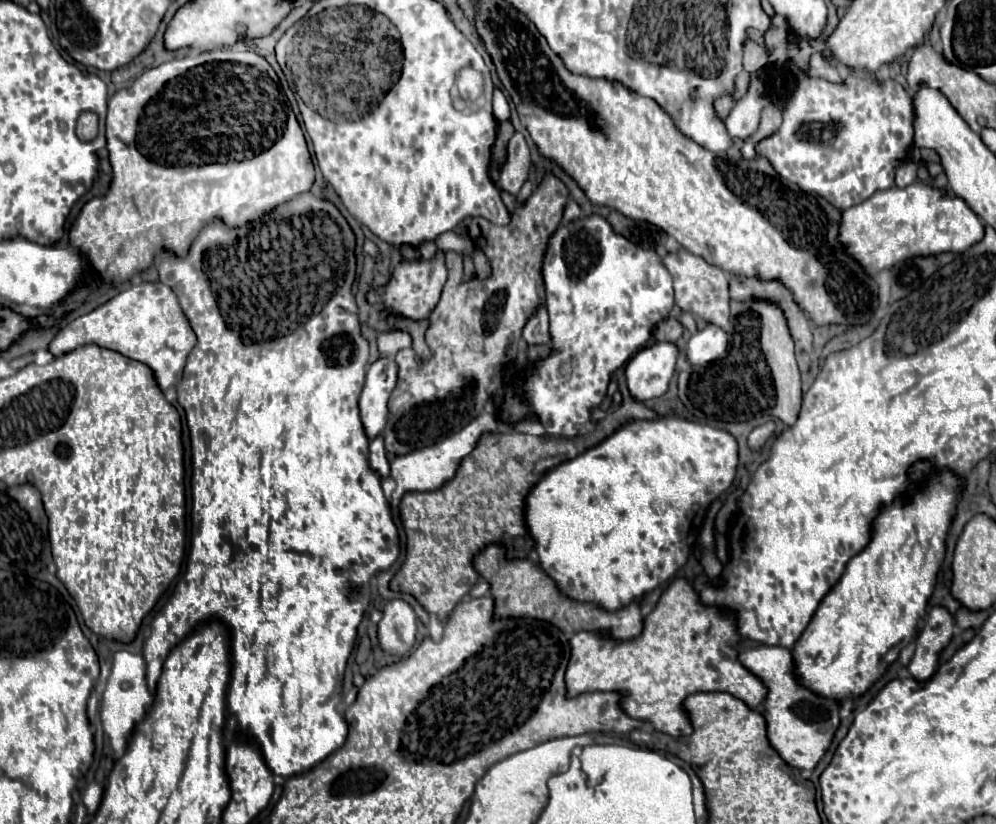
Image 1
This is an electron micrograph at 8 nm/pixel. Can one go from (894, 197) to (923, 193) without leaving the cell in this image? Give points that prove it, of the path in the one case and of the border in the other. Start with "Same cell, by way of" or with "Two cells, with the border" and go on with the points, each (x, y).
Same cell, by way of (904, 214)

